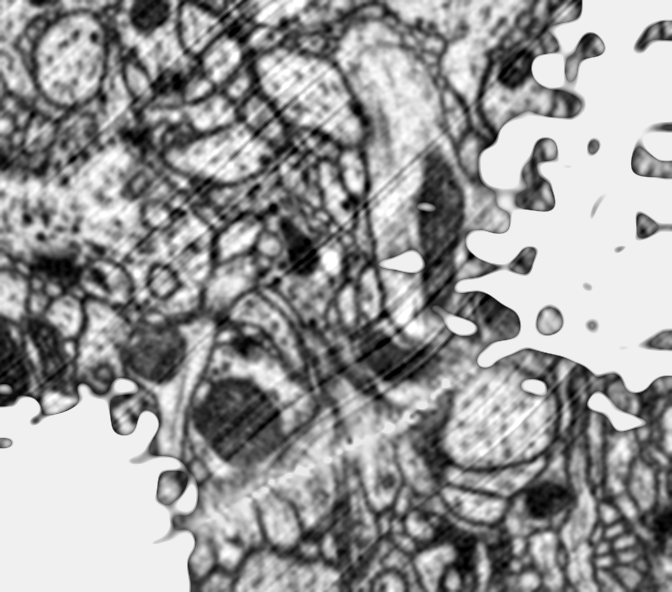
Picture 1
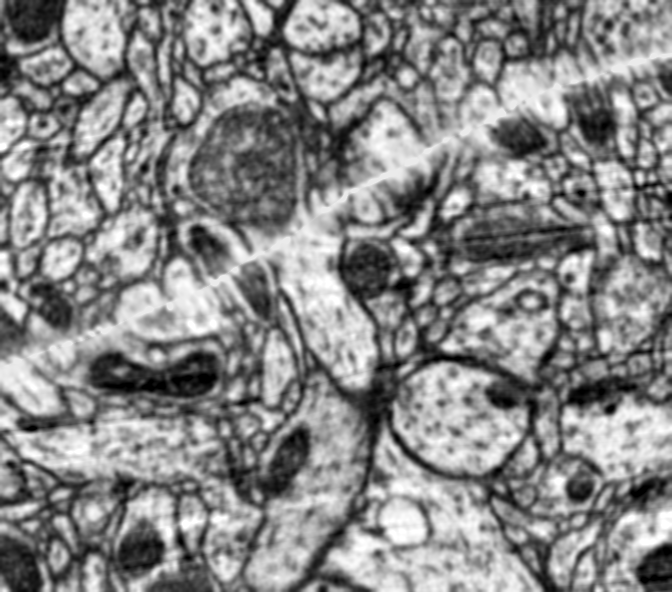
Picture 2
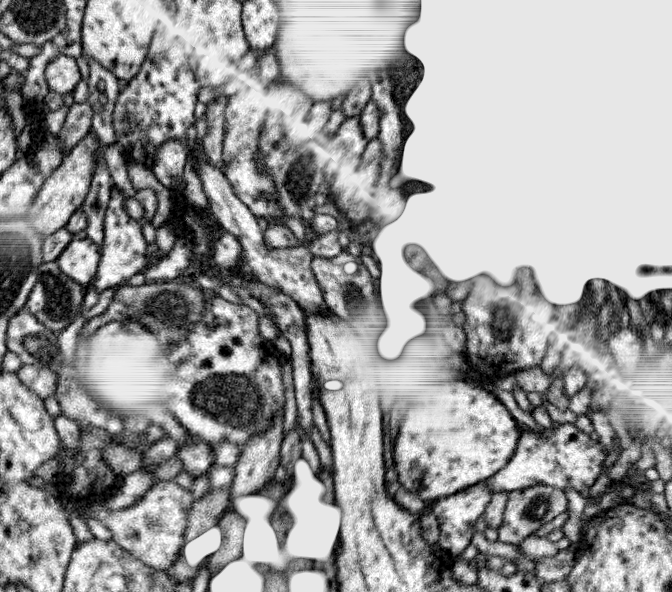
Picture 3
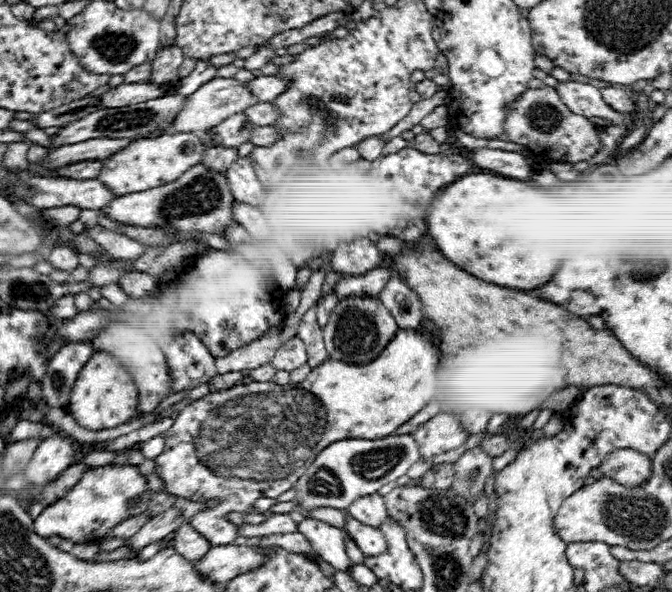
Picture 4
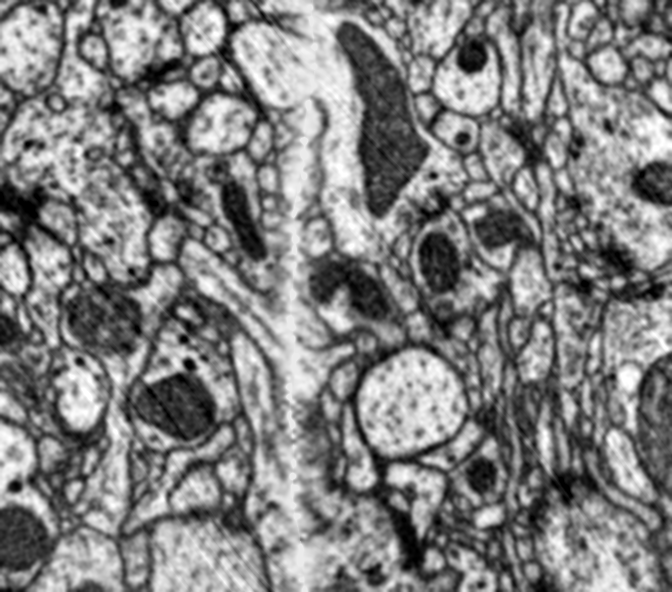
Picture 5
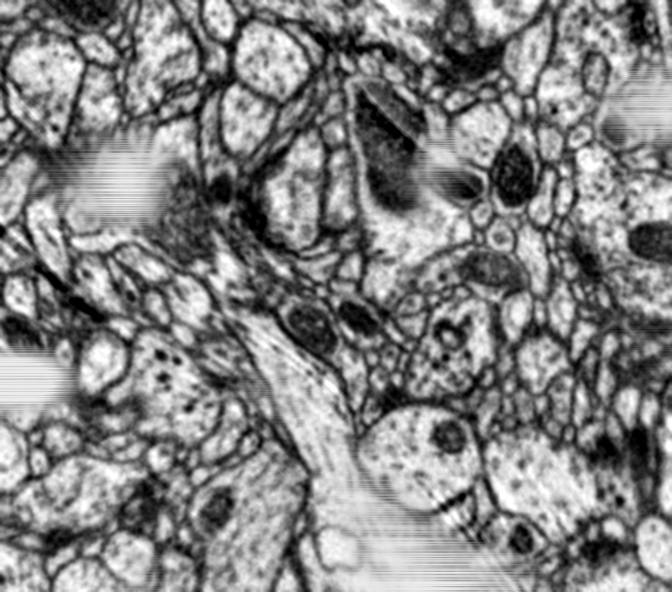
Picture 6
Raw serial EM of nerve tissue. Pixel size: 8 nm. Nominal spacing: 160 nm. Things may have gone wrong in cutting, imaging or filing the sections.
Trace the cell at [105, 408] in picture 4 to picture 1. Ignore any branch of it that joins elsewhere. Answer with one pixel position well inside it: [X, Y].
[307, 92]

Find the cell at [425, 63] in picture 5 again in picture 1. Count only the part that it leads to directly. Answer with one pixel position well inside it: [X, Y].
[456, 116]

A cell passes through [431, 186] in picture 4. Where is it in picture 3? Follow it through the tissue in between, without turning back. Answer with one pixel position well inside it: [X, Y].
[507, 325]

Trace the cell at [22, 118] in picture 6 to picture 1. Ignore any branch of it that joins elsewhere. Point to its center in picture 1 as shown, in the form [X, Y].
[72, 58]

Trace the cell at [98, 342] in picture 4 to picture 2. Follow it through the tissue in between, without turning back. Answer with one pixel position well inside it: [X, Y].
[327, 77]

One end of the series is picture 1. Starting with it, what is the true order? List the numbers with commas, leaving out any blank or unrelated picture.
1, 5, 3, 6, 2, 4

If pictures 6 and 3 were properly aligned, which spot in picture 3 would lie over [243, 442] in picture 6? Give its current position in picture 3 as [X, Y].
[282, 426]

